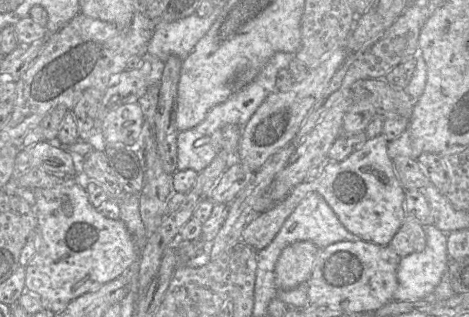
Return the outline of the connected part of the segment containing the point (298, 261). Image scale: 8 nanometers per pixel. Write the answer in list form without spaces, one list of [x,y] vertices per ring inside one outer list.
[[[298,241],[287,246],[276,263],[276,286],[289,291],[307,284],[318,253],[319,248],[310,241]]]

